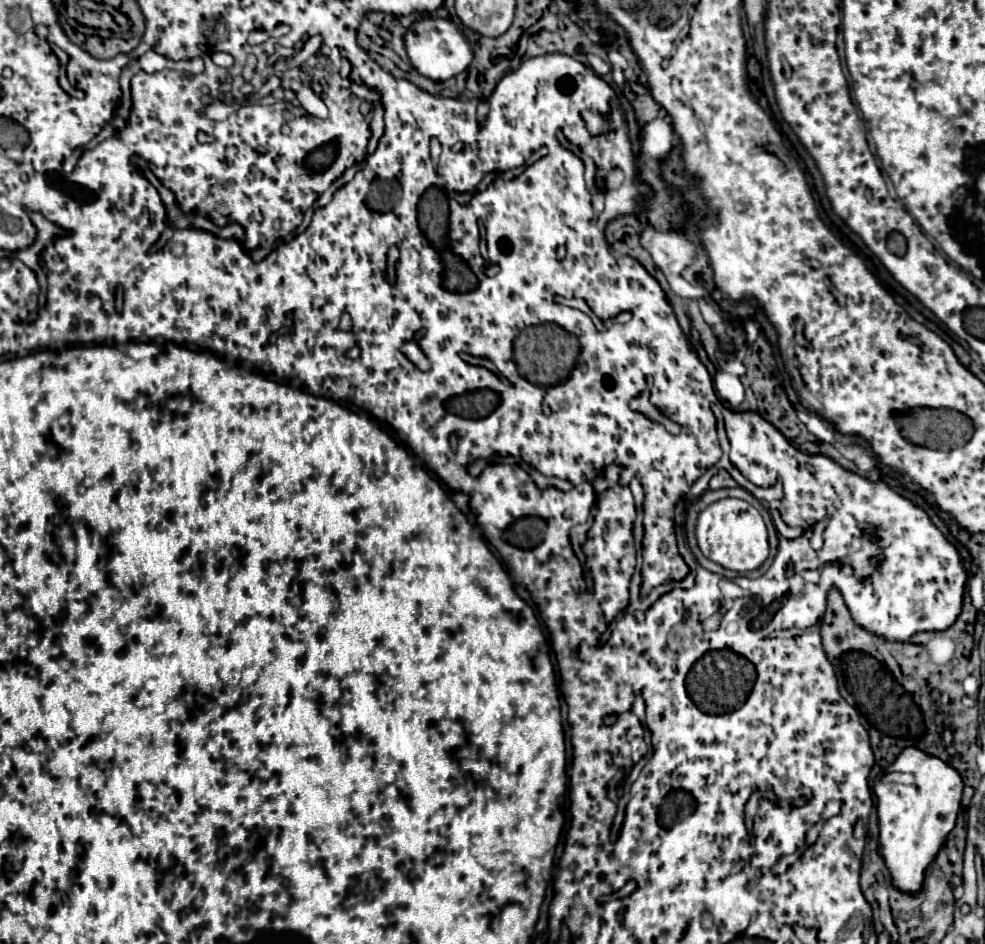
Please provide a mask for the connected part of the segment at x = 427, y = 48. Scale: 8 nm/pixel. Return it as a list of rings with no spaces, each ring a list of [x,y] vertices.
[[[423,18],[415,22],[405,34],[405,46],[415,70],[435,82],[449,80],[459,72],[467,70],[473,58],[465,36],[459,32],[459,28],[453,22],[443,18]]]

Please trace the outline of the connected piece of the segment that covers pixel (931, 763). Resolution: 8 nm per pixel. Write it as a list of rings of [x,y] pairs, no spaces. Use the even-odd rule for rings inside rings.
[[[917,746],[903,748],[903,752],[889,764],[887,770],[911,772],[915,776],[915,782],[911,786],[893,784],[892,788],[894,782],[883,784],[876,781],[877,784],[873,787],[873,793],[877,797],[879,856],[883,858],[889,870],[893,888],[897,888],[903,894],[917,896],[921,892],[927,866],[935,860],[939,850],[945,846],[947,836],[957,824],[957,812],[963,794],[963,778],[953,766],[949,766],[937,756],[925,754]],[[893,798],[896,798],[896,805],[899,806],[892,806]],[[907,832],[909,836],[903,836]],[[909,860],[911,870],[907,868]]]

